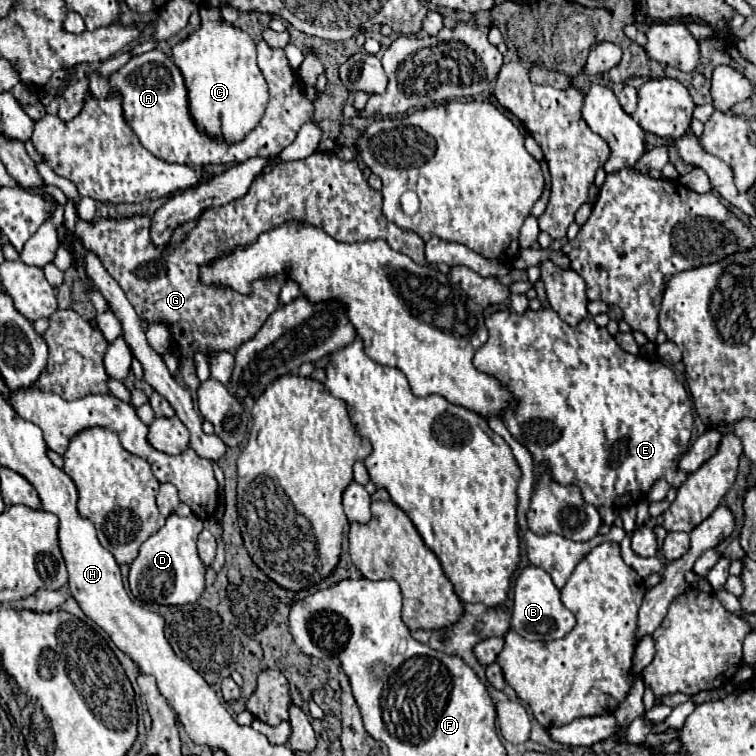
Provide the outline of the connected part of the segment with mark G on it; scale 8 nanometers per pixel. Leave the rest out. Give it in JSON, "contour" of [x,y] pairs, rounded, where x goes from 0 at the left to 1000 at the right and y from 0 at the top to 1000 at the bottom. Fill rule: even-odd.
{"contour":[[[414,201],[401,212],[366,214],[332,243],[321,262],[266,280],[258,299],[245,310],[245,317],[229,325],[229,331],[224,331],[224,323],[213,328],[202,323],[197,312],[200,286],[192,283],[171,288],[128,288],[123,294],[102,291],[99,310],[110,325],[118,325],[118,331],[131,339],[139,357],[157,373],[184,421],[224,434],[226,458],[239,474],[237,497],[253,516],[261,516],[266,505],[258,489],[258,468],[266,466],[274,474],[282,474],[287,466],[311,468],[321,452],[332,450],[345,437],[356,415],[372,405],[369,386],[382,370],[382,360],[369,360],[366,365],[337,370],[332,389],[319,392],[316,386],[308,386],[308,381],[292,376],[269,376],[263,354],[311,328],[327,328],[345,307],[358,307],[377,294],[430,302],[446,320],[464,323],[504,315],[520,331],[538,336],[546,347],[567,352],[557,312],[512,291],[504,280],[504,254],[488,246],[472,212],[456,214],[443,201]]]}

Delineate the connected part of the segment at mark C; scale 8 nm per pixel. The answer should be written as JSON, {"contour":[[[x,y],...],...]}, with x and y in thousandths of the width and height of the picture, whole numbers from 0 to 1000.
{"contour":[[[266,11],[263,40],[231,58],[226,77],[245,103],[253,153],[271,177],[313,188],[340,167],[356,124],[337,82],[337,56],[319,37],[300,32],[290,11]]]}

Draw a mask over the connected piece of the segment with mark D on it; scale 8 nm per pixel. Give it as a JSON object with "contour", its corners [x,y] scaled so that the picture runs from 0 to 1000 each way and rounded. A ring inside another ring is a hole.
{"contour":[[[226,680],[218,696],[197,709],[173,746],[171,778],[179,791],[205,799],[247,799],[258,796],[271,780],[271,749],[261,733],[261,709],[269,701],[269,688],[261,683]]]}

